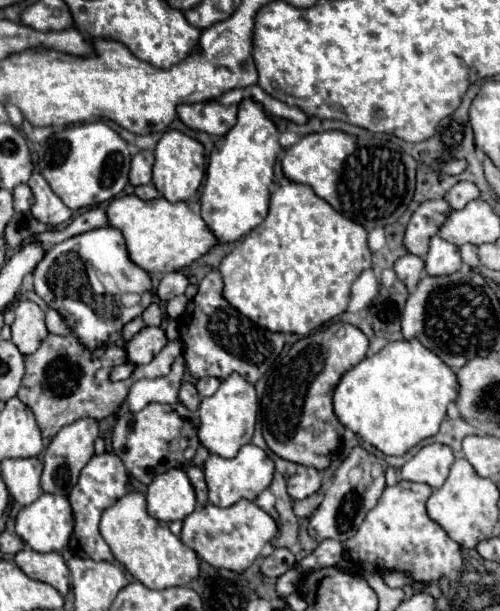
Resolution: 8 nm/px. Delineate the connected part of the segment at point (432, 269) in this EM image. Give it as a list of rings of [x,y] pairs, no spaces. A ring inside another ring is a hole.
[[[439,236],[431,238],[431,248],[425,256],[425,270],[429,276],[451,276],[461,268],[463,260],[459,248]]]

